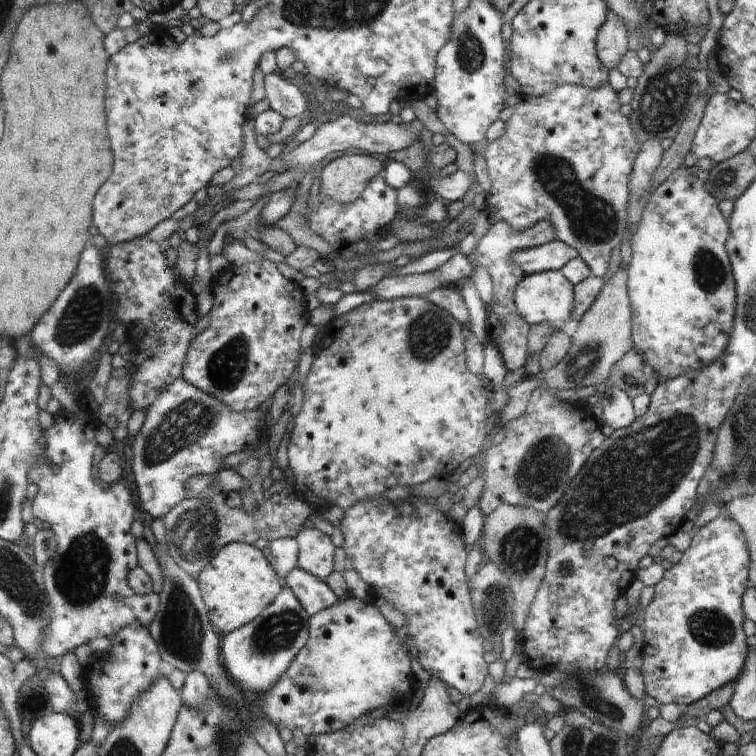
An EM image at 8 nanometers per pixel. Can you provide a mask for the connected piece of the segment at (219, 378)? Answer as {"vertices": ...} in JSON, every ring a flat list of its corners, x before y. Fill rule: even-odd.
{"vertices":[[270,260,226,266,218,276,212,276,208,284,214,296,208,314,209,325,192,343,182,378,196,388,211,393,223,404,228,404,232,412,254,410,266,402,280,388,280,384,286,384,296,368,300,354,300,336,308,314,306,294,298,283,286,280,276,268,275,262]]}

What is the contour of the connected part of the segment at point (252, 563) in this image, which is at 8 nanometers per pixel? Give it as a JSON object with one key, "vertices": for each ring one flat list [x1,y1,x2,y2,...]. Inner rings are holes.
{"vertices":[[233,542,224,545,220,554,199,572,196,580,210,622,221,636,251,623,262,615,277,598,276,592,280,590,280,582,274,574,274,568,270,568,270,562,264,558,259,548,246,543]]}

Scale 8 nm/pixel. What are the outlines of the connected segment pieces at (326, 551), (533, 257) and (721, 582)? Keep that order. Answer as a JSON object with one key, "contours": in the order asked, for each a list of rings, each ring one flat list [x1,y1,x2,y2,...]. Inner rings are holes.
{"contours":[[[304,527,295,538,299,548,297,566,324,581,335,571,336,547,330,536,316,527]],[[556,239,534,248,524,248,524,251,515,252,512,256,512,264,520,268,525,275,529,275,544,271,559,271,575,256,579,256,579,252,576,252,572,245]],[[723,513,690,535,690,547,677,564,664,571,663,578,654,585,652,601,642,611,644,660,640,671,646,695,654,697,659,705,674,702,681,707,690,706,726,682,736,681,746,666,748,642,742,628,742,605,743,595,751,583,751,552,747,536,736,520]]]}

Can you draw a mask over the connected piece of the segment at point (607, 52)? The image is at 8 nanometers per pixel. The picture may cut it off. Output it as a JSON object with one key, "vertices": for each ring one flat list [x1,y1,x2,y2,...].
{"vertices":[[607,11,607,22,598,36,598,55,605,68,616,69,626,52,626,26,619,13]]}

